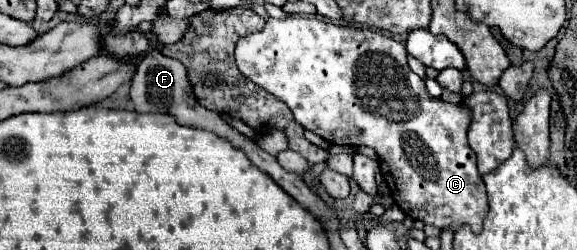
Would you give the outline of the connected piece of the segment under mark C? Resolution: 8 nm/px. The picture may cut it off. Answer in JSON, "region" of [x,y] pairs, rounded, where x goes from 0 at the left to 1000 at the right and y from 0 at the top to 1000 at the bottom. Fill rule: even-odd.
{"region":[[[497,64],[490,80],[480,80],[480,72],[463,72],[463,96],[456,120],[435,136],[435,144],[425,144],[411,168],[411,192],[407,192],[407,240],[411,240],[411,264],[414,264],[414,288],[432,312],[438,336],[452,344],[456,360],[470,368],[473,384],[480,384],[484,400],[490,400],[501,440],[508,448],[511,480],[553,536],[556,552],[563,552],[570,576],[588,576],[588,584],[640,584],[653,608],[657,624],[657,656],[660,656],[660,696],[667,712],[667,736],[671,752],[678,760],[678,792],[685,800],[685,816],[705,856],[712,864],[716,880],[733,880],[737,896],[750,896],[757,912],[775,912],[782,904],[785,920],[792,920],[795,904],[802,896],[816,896],[816,912],[823,912],[823,928],[830,928],[834,912],[834,888],[847,840],[844,824],[844,776],[841,776],[841,744],[837,744],[837,720],[830,712],[830,688],[827,688],[827,648],[823,648],[823,608],[813,592],[809,576],[809,504],[813,504],[813,448],[802,416],[778,416],[778,408],[768,408],[761,392],[747,392],[740,376],[740,352],[737,352],[737,328],[712,288],[709,256],[705,256],[705,200],[695,168],[660,136],[660,128],[650,128],[650,120],[636,120],[636,112],[615,112],[615,104],[591,104],[591,96],[577,96],[577,88],[560,88],[560,80],[546,80],[546,72],[525,72],[525,64]]]}

